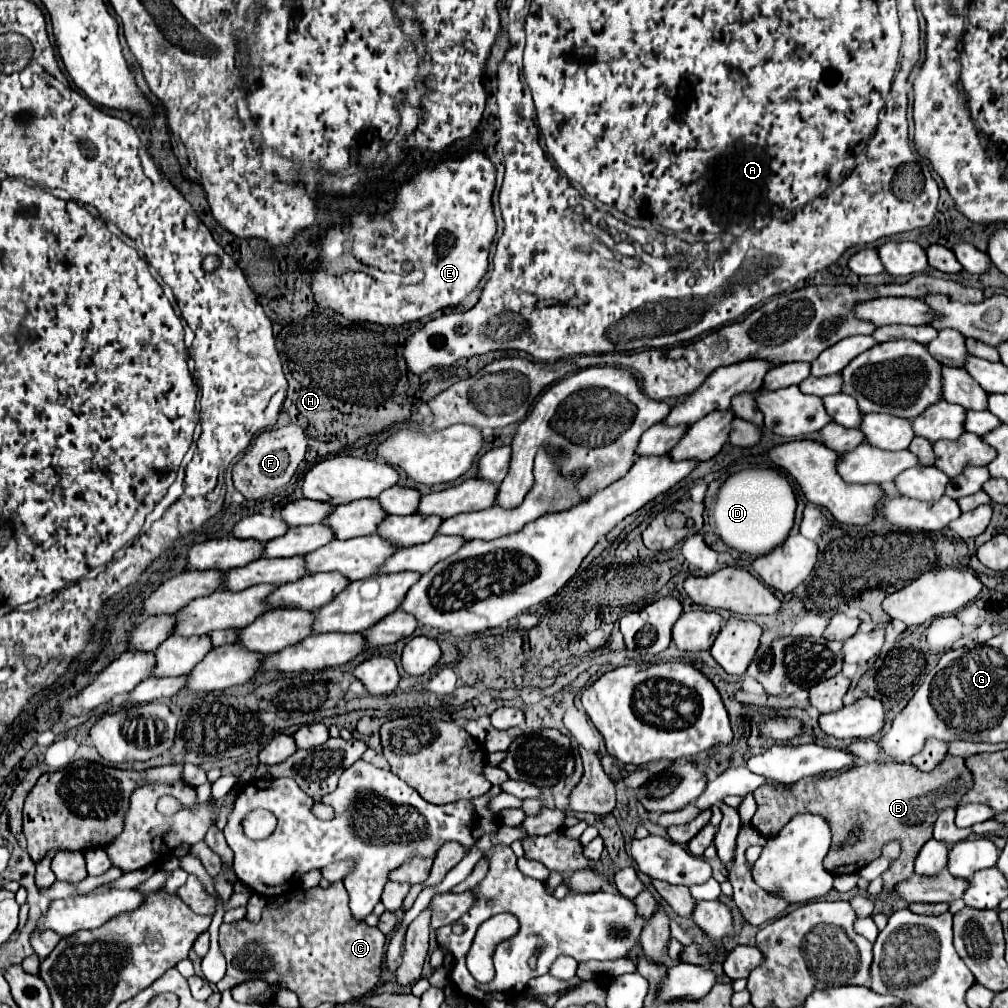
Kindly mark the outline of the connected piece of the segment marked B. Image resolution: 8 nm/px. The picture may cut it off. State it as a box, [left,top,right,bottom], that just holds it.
[751,756,972,892]

